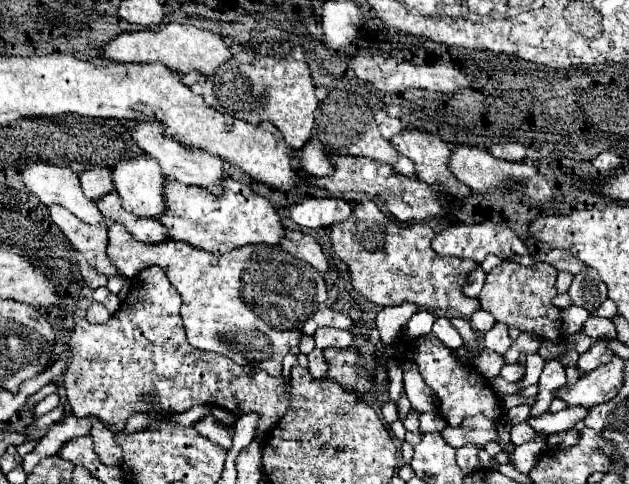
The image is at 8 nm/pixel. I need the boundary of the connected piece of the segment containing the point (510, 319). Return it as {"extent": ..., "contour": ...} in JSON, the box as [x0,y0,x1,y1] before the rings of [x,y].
{"extent":[478,260,560,342],"contour":[[[504,260],[500,266],[496,266],[492,272],[486,274],[486,284],[478,296],[482,310],[490,312],[496,322],[504,322],[508,326],[518,328],[520,332],[532,332],[540,338],[560,342],[560,322],[558,314],[560,310],[552,306],[552,298],[556,296],[556,268],[550,268],[550,264],[536,262],[534,266],[522,266],[512,260]]]}

